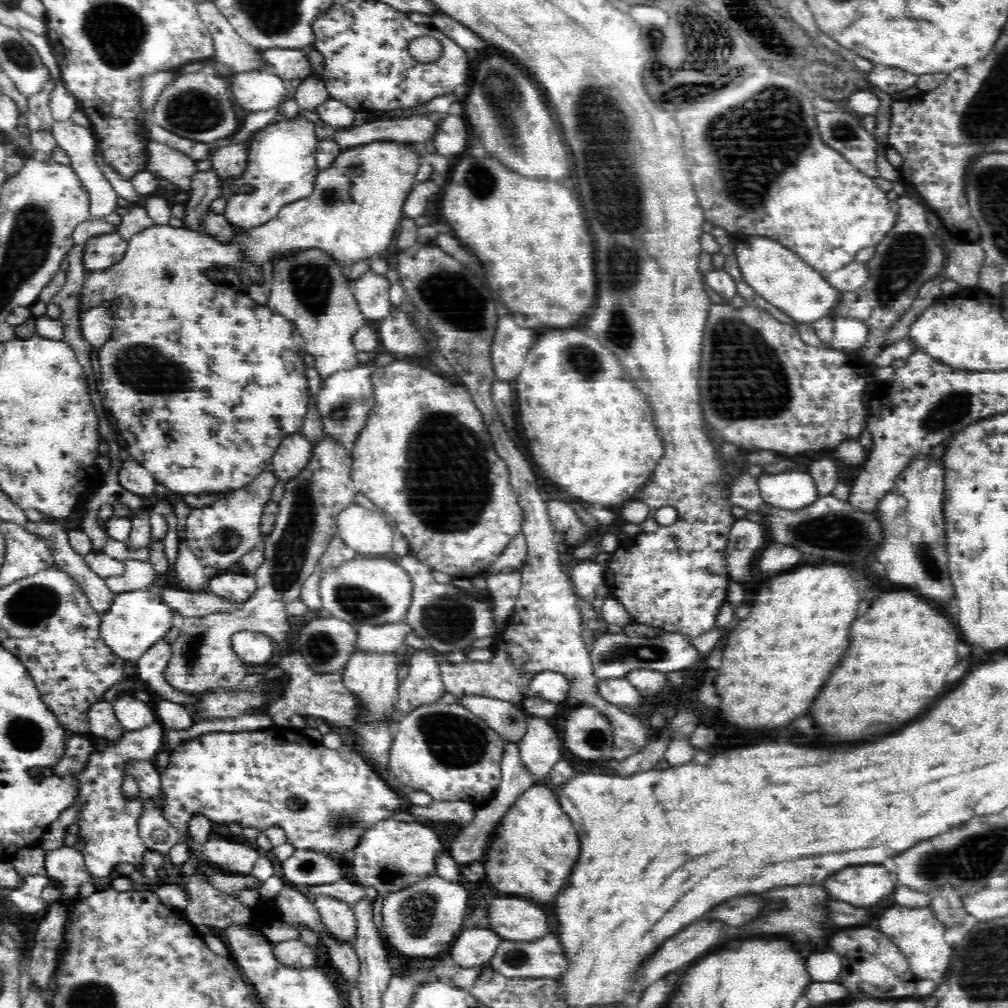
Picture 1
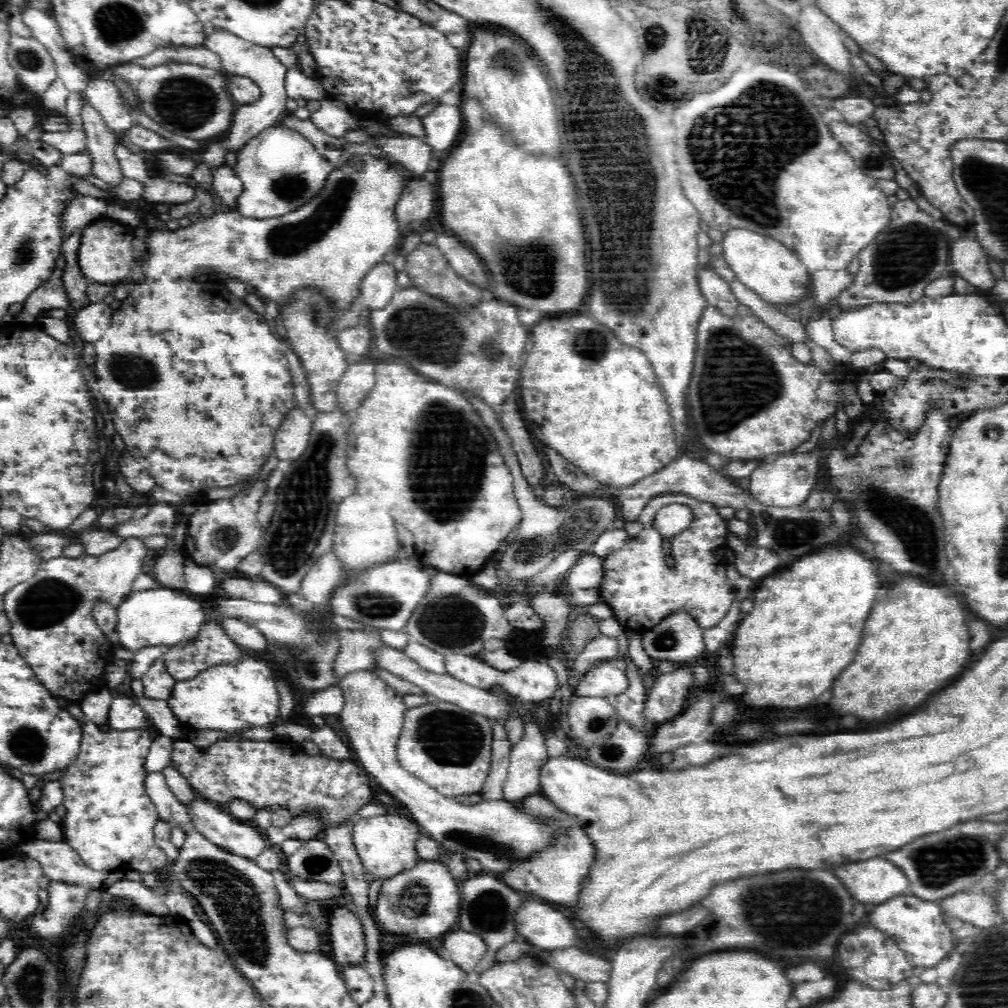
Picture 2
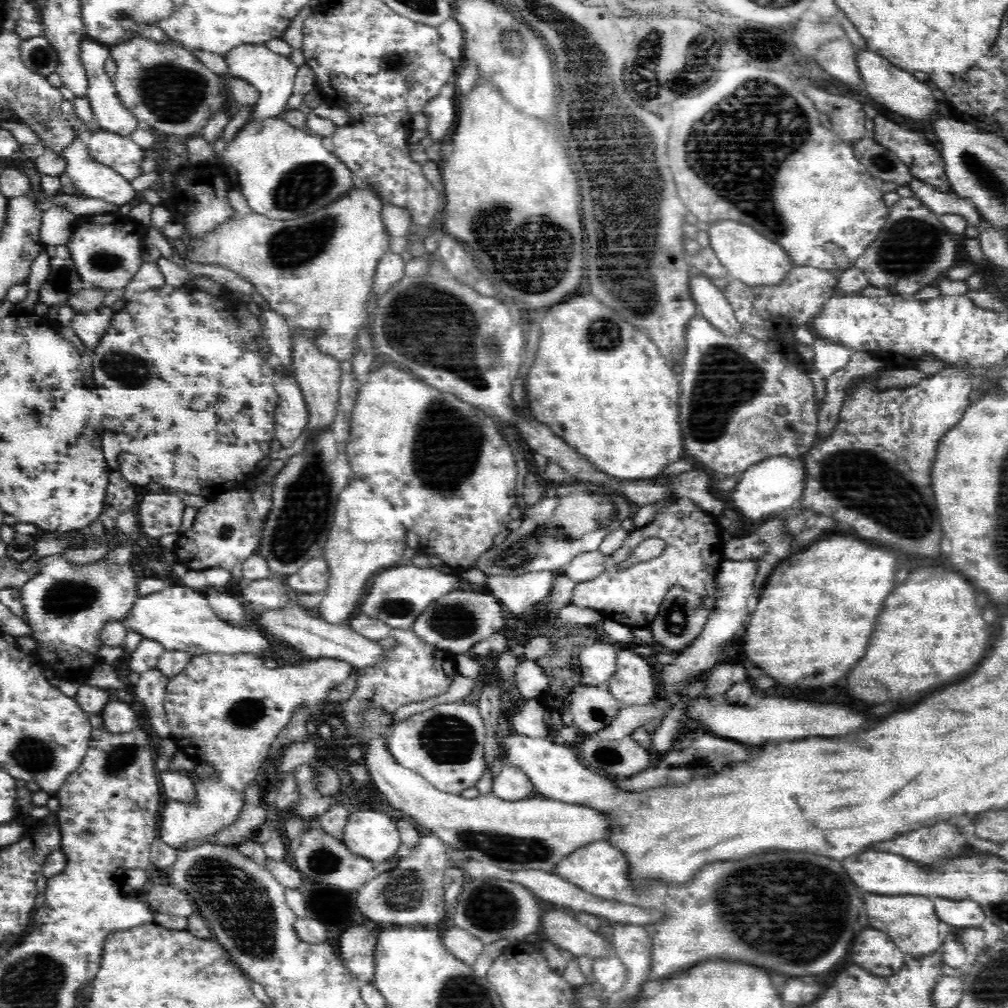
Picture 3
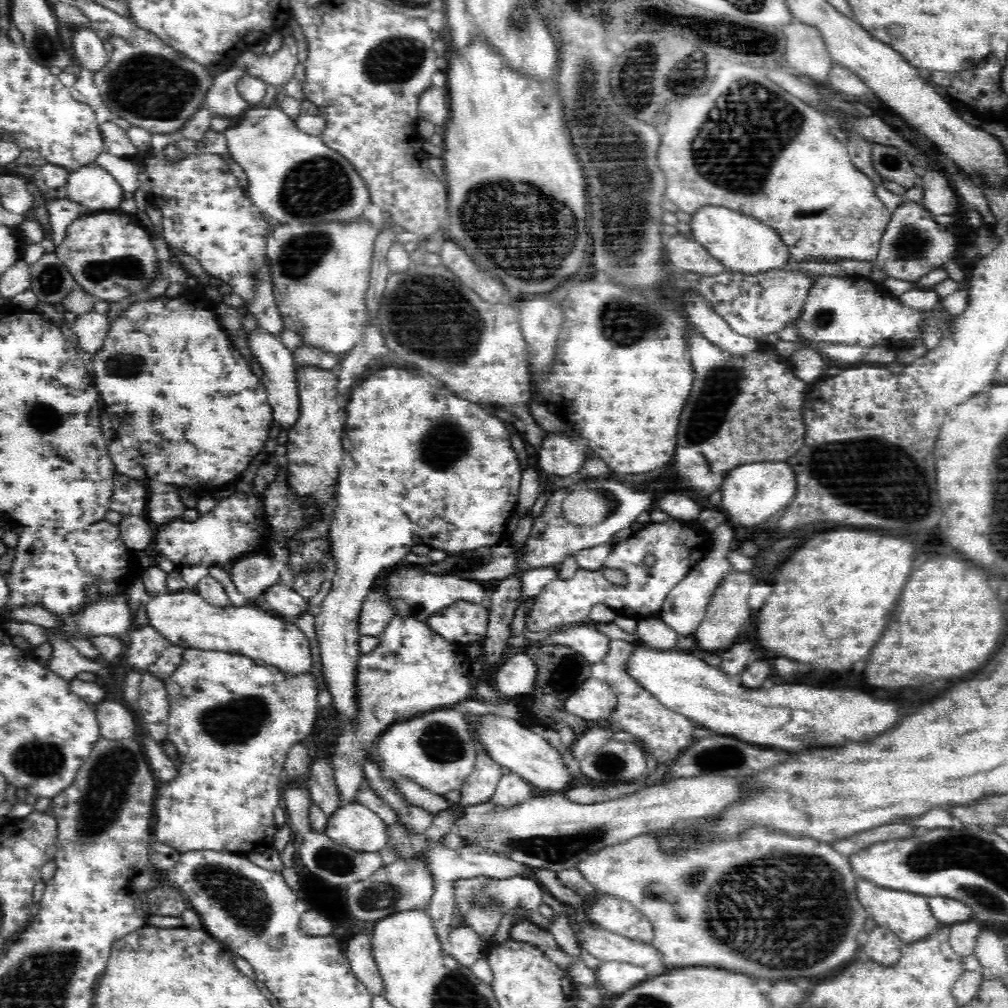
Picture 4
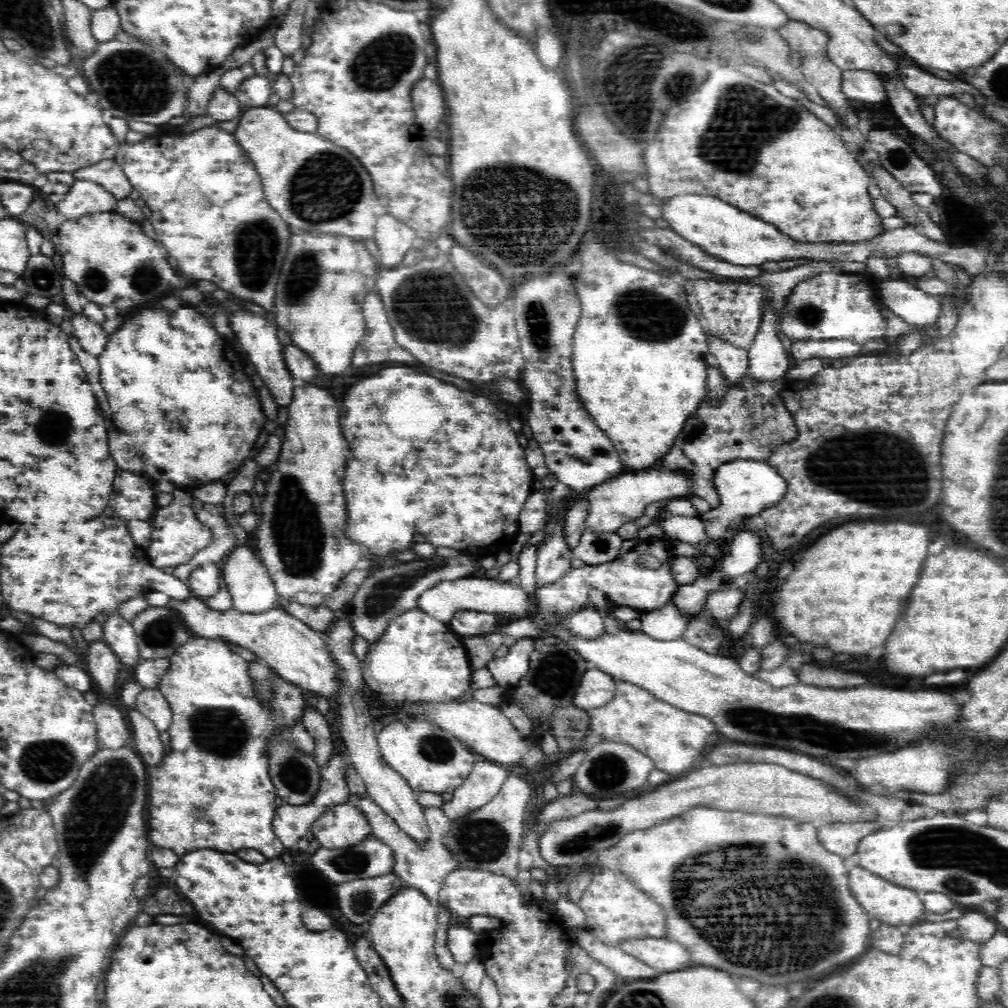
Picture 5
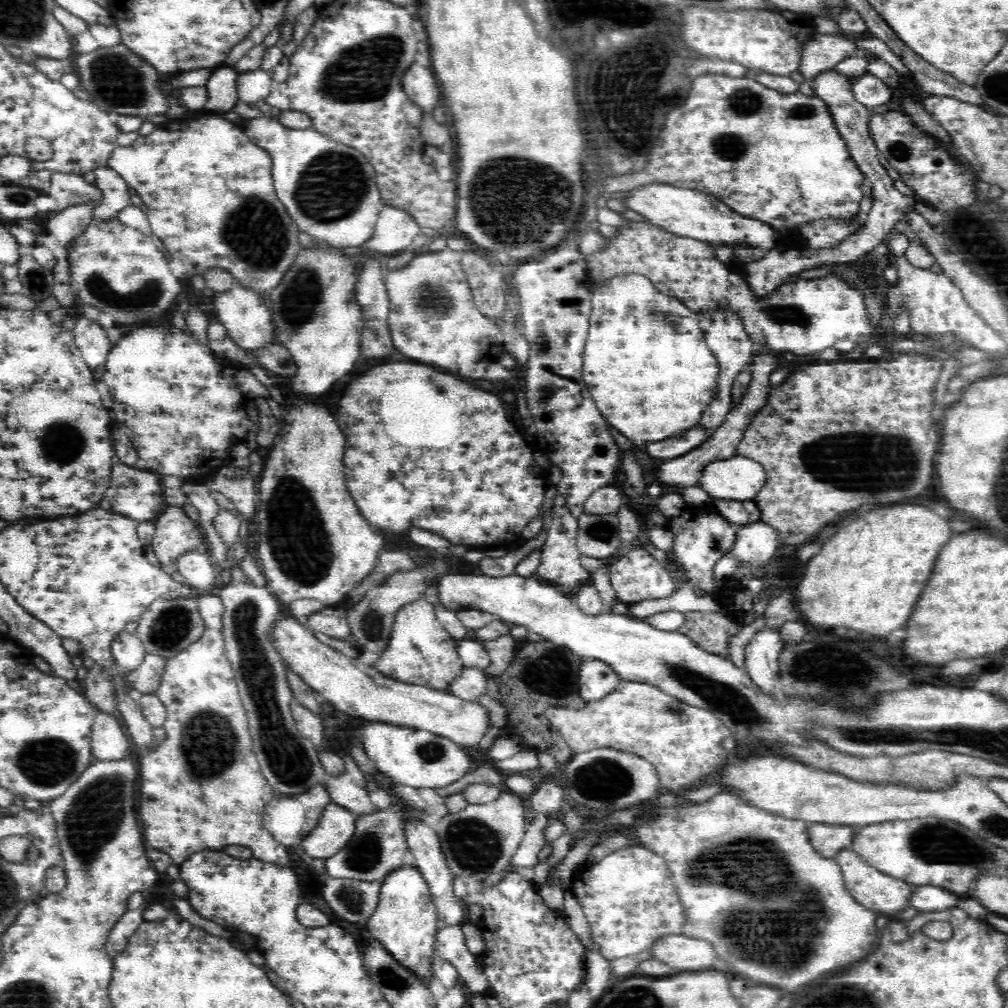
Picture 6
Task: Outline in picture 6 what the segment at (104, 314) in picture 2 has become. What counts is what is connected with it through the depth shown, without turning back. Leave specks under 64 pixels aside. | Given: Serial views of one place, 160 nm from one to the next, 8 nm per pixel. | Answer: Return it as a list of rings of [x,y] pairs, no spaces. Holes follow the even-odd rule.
[[[84,316],[74,321],[75,325],[71,332],[74,335],[76,347],[81,350],[84,362],[99,373],[107,360],[108,352],[114,345],[97,321]]]

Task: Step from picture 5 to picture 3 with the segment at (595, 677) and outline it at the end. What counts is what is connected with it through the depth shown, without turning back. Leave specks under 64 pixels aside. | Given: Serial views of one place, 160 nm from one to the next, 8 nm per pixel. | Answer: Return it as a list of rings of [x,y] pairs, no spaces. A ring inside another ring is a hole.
[[[576,686],[572,692],[574,694],[569,702],[569,710],[574,726],[582,734],[587,734],[588,737],[598,735],[618,716],[621,706],[606,688]]]

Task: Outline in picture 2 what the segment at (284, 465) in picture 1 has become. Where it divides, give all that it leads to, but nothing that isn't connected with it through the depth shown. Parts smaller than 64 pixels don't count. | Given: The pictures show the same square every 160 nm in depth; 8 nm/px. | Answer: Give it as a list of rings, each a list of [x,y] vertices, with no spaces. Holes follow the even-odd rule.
[[[296,409],[276,431],[273,438],[273,454],[282,463],[295,463],[309,447],[313,417]]]

